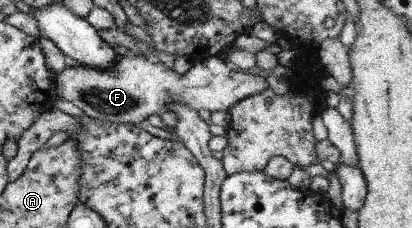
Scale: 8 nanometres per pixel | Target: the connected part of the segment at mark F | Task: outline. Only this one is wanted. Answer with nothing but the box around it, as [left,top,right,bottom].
[54,52,269,125]

